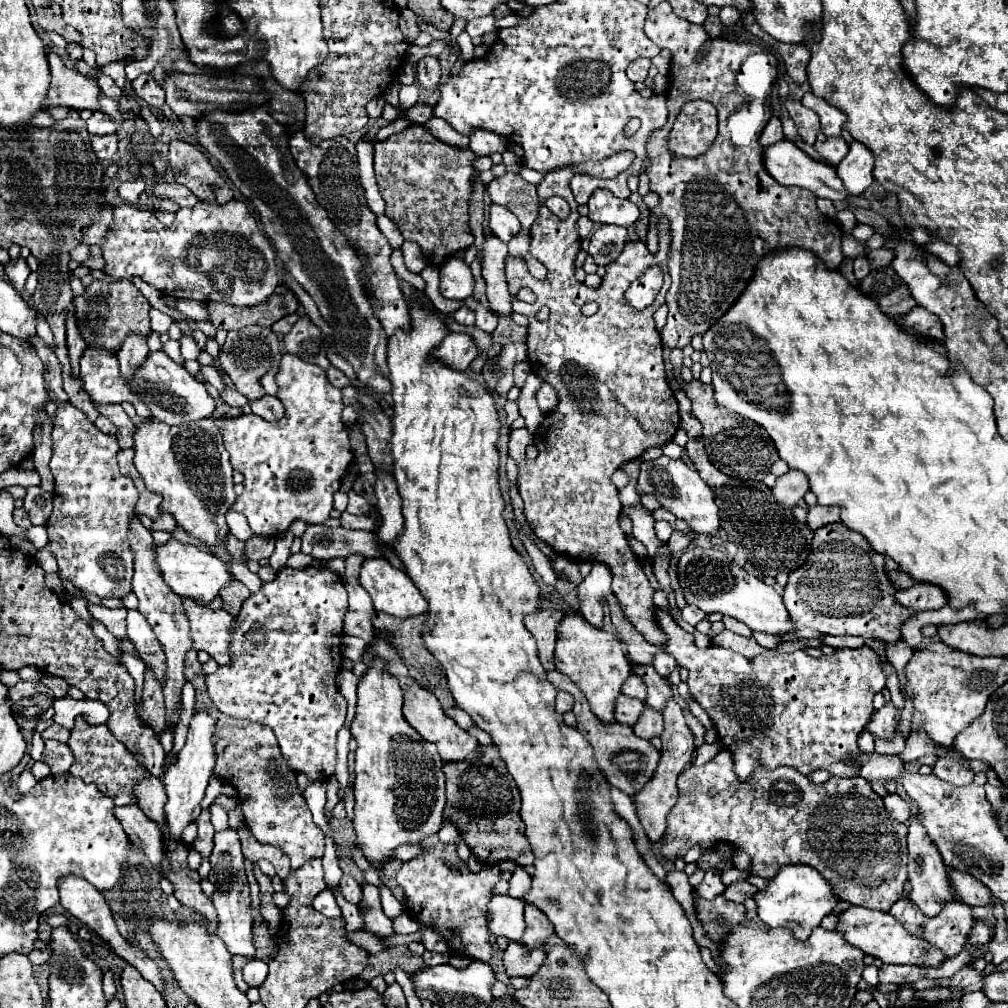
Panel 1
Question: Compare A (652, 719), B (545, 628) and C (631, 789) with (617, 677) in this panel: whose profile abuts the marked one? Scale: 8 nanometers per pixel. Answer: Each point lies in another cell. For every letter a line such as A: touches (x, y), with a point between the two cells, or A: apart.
A: apart
B: touches (556, 641)
C: touches (584, 696)

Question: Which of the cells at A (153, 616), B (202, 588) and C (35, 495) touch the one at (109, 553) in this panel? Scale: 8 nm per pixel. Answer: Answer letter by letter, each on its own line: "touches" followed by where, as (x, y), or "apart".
A: touches (132, 552)
B: apart
C: touches (51, 510)

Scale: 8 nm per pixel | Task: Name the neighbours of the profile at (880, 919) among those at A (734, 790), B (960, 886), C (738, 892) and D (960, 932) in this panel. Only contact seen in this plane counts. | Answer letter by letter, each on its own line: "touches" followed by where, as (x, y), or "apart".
A: touches (870, 908)
B: apart
C: apart
D: touches (916, 935)

